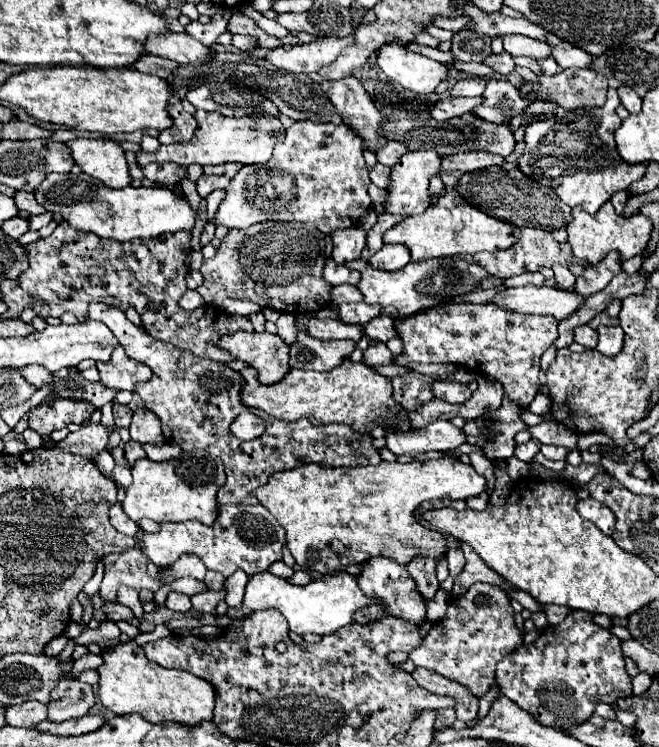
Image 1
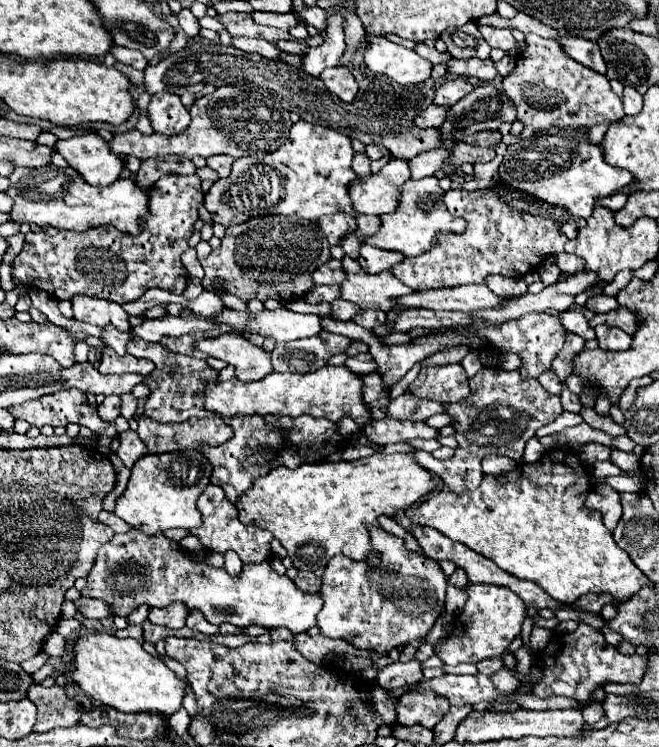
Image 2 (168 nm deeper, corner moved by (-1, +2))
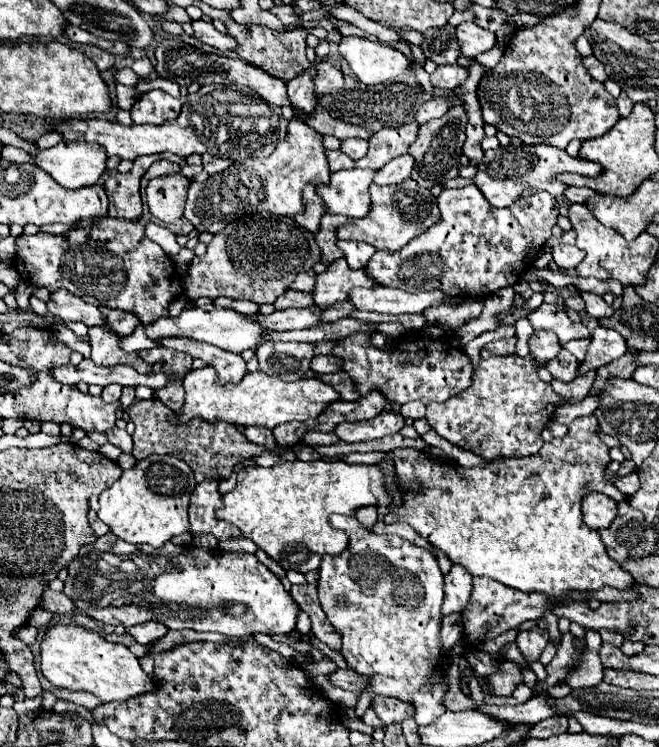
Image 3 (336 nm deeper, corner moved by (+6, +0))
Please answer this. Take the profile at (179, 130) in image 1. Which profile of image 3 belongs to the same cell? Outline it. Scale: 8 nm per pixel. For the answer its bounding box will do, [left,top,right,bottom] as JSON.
[131,90,181,124]

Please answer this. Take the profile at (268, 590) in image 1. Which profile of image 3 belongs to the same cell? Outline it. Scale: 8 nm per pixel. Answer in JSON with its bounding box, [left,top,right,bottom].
[63,534,301,638]

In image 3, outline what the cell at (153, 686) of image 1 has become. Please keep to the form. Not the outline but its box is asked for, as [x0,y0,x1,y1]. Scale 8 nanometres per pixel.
[41,624,157,702]

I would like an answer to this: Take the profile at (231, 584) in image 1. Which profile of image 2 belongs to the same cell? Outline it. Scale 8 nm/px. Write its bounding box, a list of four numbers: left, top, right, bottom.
[224,552,242,576]

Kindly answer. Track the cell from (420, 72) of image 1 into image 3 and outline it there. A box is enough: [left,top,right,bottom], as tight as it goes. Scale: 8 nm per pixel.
[339,36,411,85]

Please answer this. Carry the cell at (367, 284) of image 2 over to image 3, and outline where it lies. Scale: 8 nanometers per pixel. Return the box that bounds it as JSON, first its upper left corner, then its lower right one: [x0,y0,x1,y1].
[315,258,375,308]

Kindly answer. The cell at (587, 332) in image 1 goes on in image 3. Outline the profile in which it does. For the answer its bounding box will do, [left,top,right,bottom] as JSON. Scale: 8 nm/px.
[529,304,589,346]

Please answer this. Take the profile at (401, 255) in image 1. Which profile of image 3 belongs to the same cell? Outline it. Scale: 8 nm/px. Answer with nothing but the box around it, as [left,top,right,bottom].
[337,240,377,270]

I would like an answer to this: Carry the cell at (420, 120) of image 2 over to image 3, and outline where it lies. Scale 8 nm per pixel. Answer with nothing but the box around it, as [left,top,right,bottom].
[357,124,419,170]

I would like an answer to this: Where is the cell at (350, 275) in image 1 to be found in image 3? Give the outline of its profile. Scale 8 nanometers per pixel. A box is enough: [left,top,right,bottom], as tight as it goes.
[291,270,315,292]

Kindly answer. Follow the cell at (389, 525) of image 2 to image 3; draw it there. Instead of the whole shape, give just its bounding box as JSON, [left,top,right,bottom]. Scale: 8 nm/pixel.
[355,508,377,528]

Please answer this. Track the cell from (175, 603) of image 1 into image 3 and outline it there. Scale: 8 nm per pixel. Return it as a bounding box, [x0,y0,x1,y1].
[127,622,169,644]

